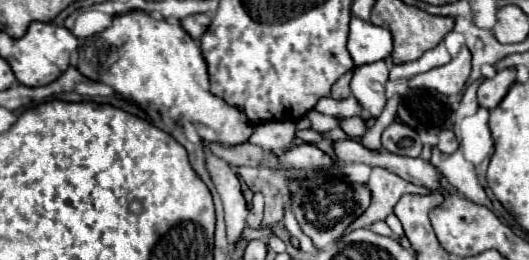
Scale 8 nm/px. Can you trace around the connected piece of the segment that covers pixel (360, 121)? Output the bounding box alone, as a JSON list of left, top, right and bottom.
[340,117,367,139]

